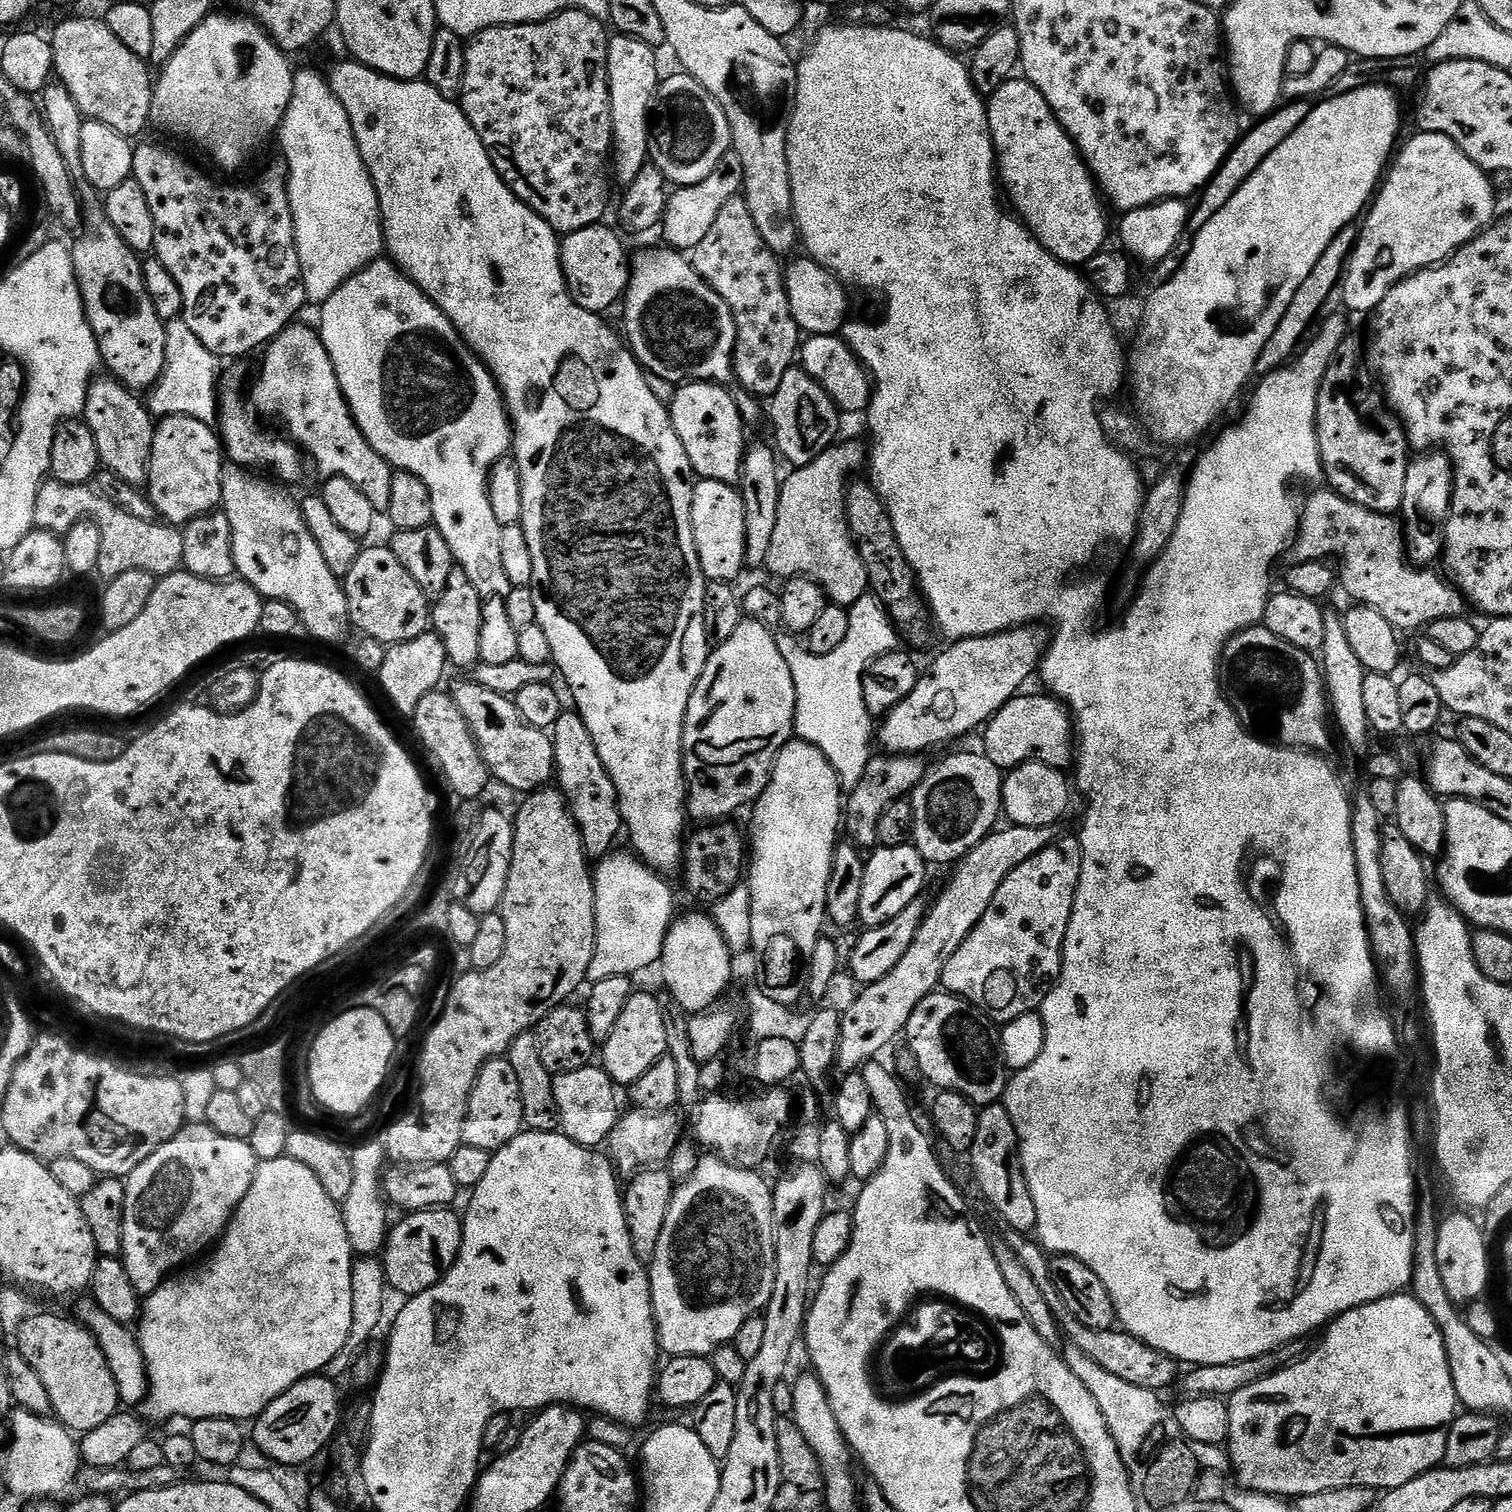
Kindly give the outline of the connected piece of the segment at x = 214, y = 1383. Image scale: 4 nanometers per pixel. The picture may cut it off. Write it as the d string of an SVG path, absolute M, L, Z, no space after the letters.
M288 1156L261 1160L257 1163L250 1190L246 1190L246 1198L242 1198L214 1251L204 1259L192 1266L197 1268L189 1267L179 1274L169 1276L143 1301L138 1321L138 1339L148 1367L146 1409L148 1408L149 1414L156 1420L172 1420L175 1416L181 1416L182 1419L188 1420L187 1422L195 1422L202 1418L230 1418L248 1422L260 1416L266 1410L266 1406L274 1402L274 1398L286 1394L286 1390L290 1390L290 1386L294 1386L299 1380L323 1373L326 1362L330 1362L330 1358L334 1358L334 1354L338 1354L338 1350L346 1346L352 1321L350 1278L354 1253L350 1246L350 1238L346 1234L341 1205L332 1200L330 1194L326 1194L326 1190L322 1190L322 1182L314 1178L314 1170L302 1166L302 1162L292 1160Z

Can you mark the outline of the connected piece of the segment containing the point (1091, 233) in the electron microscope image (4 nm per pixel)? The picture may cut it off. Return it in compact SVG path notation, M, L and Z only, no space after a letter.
M1013 78L998 86L996 93L987 97L986 107L988 132L996 148L998 176L1007 199L1008 196L1012 199L1011 207L1015 215L1024 221L1038 243L1047 252L1054 254L1054 258L1073 266L1087 265L1107 245L1104 243L1108 240L1109 209L1088 164L1080 157L1072 136L1066 134L1066 130L1050 110L1046 98L1042 98L1038 89L1023 78Z

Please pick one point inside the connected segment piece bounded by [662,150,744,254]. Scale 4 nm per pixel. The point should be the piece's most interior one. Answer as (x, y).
(690, 212)

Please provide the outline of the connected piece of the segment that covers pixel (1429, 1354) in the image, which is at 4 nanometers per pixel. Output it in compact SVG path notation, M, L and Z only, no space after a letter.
M1411 1294L1387 1296L1378 1302L1358 1306L1354 1310L1337 1316L1323 1329L1322 1335L1324 1337L1317 1342L1313 1352L1311 1349L1295 1364L1290 1364L1282 1371L1270 1374L1270 1378L1262 1378L1262 1382L1254 1382L1254 1386L1246 1386L1238 1390L1227 1401L1230 1410L1230 1434L1226 1452L1230 1457L1231 1471L1240 1487L1248 1489L1249 1492L1258 1492L1277 1498L1295 1498L1306 1494L1318 1494L1322 1490L1338 1490L1346 1486L1391 1490L1398 1486L1406 1486L1406 1482L1437 1467L1446 1454L1446 1438L1458 1415L1458 1401L1454 1390L1454 1378L1450 1374L1450 1362L1446 1354L1444 1339L1434 1318L1430 1318L1426 1306L1418 1303L1415 1296Z

